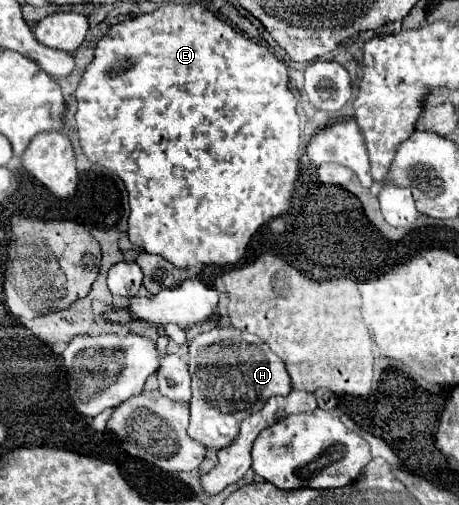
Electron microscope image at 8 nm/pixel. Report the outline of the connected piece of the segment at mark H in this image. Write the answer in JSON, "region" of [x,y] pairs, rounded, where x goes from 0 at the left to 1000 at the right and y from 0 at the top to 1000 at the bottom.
{"region":[[[464,650],[412,673],[412,737],[420,752],[412,859],[464,891],[499,883],[516,867],[529,828],[569,812],[590,784],[634,776],[617,713],[564,669],[525,661],[516,650]]]}

